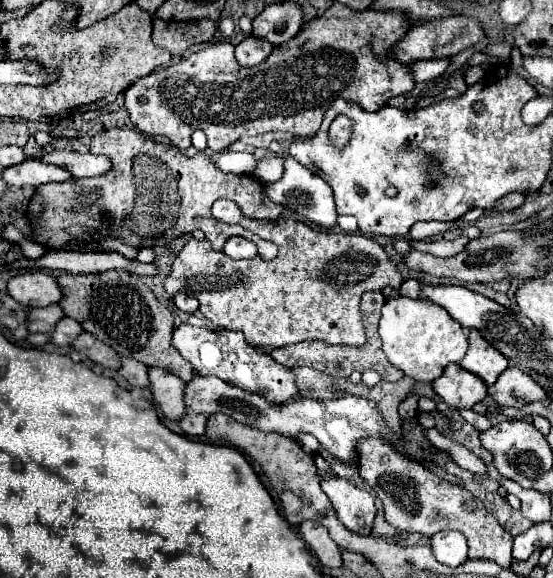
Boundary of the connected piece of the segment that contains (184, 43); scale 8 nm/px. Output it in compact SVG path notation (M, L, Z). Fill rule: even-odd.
M154 19L154 43L166 47L172 55L186 53L188 47L206 43L214 37L216 23L200 21L160 21Z

